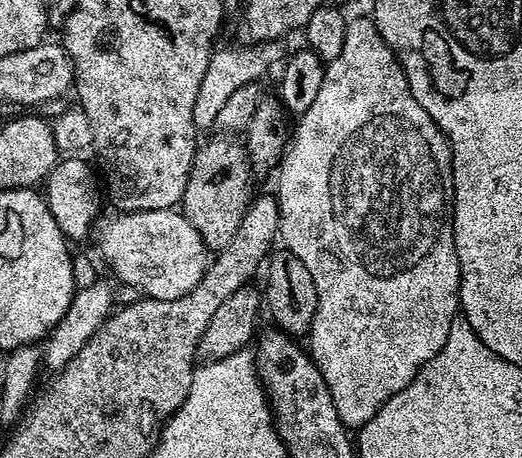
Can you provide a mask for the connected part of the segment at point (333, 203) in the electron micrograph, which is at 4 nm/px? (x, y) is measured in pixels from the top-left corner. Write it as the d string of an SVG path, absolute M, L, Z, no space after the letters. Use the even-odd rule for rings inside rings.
M368 16L356 19L353 17L349 21L346 28L346 40L342 43L342 52L338 52L338 56L334 56L334 60L325 65L324 75L322 76L322 88L318 91L318 97L314 99L314 104L310 104L310 108L306 108L304 114L299 115L297 122L300 123L297 124L296 131L292 134L292 143L289 144L288 150L286 146L278 162L278 165L280 165L280 183L277 184L276 190L274 189L274 197L280 203L280 232L278 238L282 243L283 249L289 250L294 256L298 256L298 260L302 260L302 264L306 264L306 269L310 271L310 276L314 276L314 288L318 288L318 312L314 312L314 324L306 335L306 346L312 355L312 361L316 363L316 366L322 372L322 380L326 380L326 388L330 388L332 399L334 400L334 408L338 408L338 416L342 420L342 424L349 428L359 428L366 425L374 417L378 412L378 408L382 408L382 404L386 400L390 400L390 396L402 392L402 388L406 388L406 384L410 384L410 380L414 380L414 376L422 366L425 366L430 360L434 360L434 356L438 356L438 352L442 352L442 348L446 344L446 336L452 327L452 321L461 313L460 265L458 264L458 252L454 248L454 228L452 227L452 201L454 200L452 149L448 143L448 137L440 131L438 124L434 124L434 120L426 112L426 108L422 108L422 104L418 104L418 100L414 100L414 96L410 92L410 84L406 80L404 70L400 66L400 61L396 59L395 52L388 47L386 40L382 40L376 23Z

